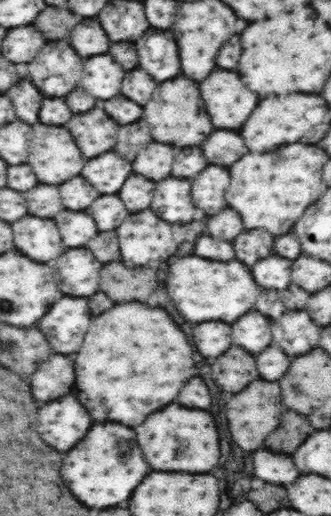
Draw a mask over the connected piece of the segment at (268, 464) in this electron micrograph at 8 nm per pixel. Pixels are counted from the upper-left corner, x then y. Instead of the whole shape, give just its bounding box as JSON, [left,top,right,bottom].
[254,448,300,484]

